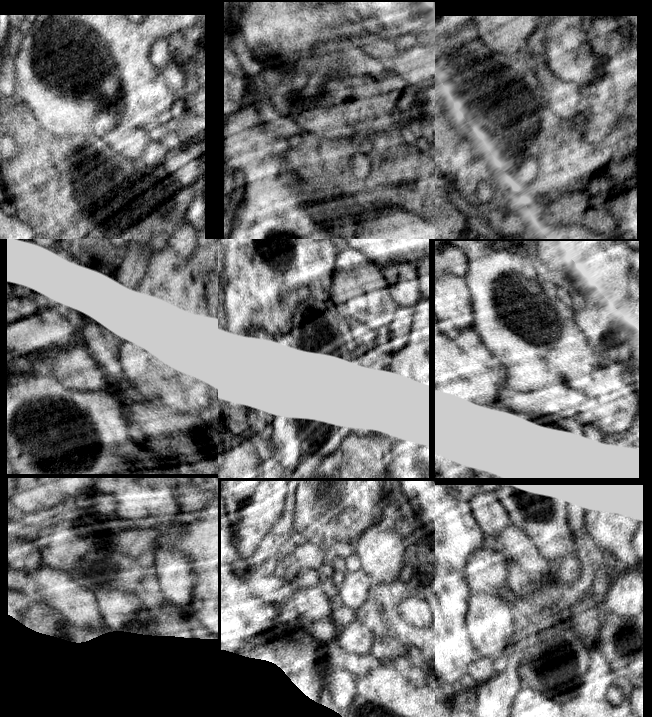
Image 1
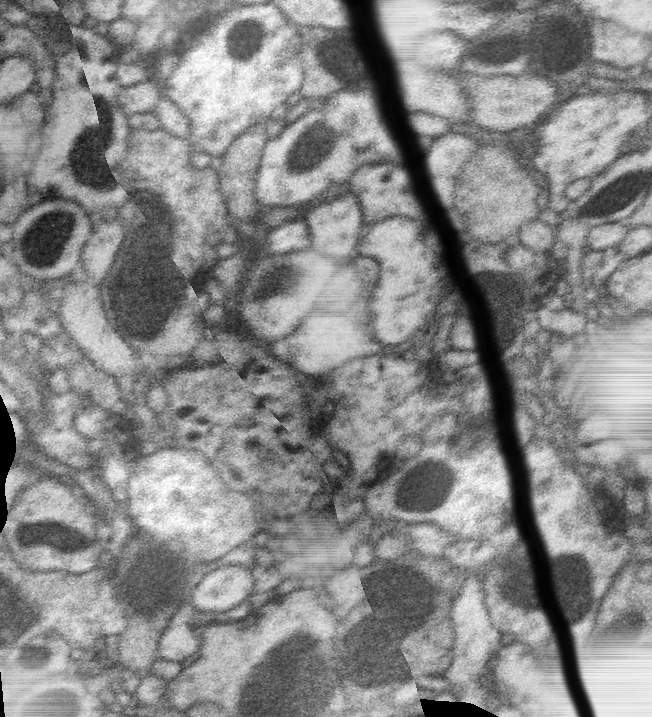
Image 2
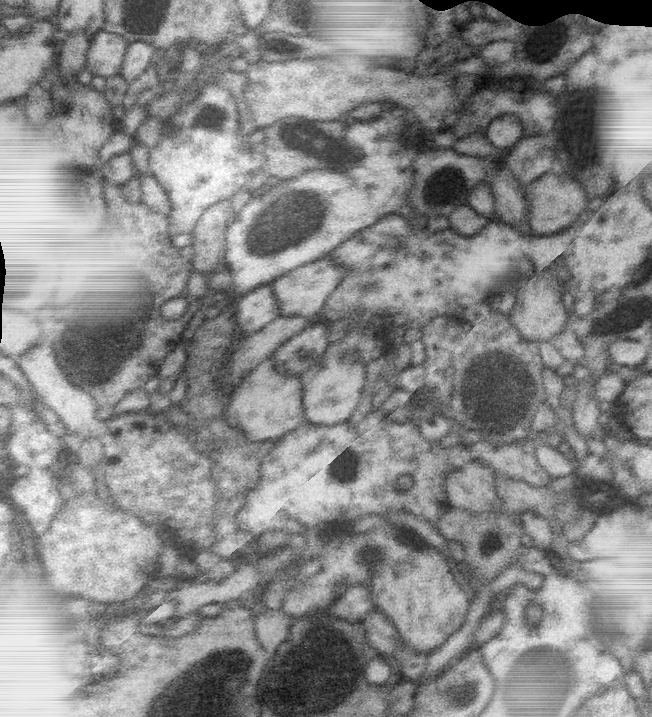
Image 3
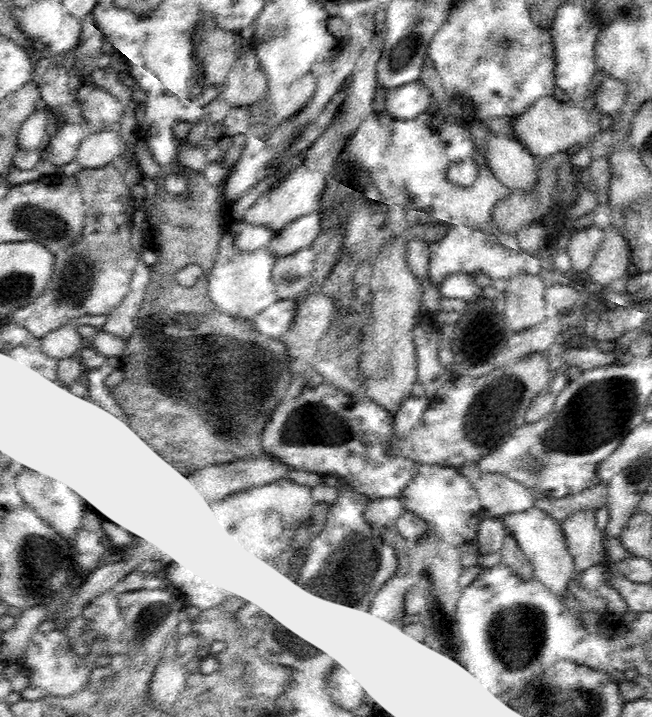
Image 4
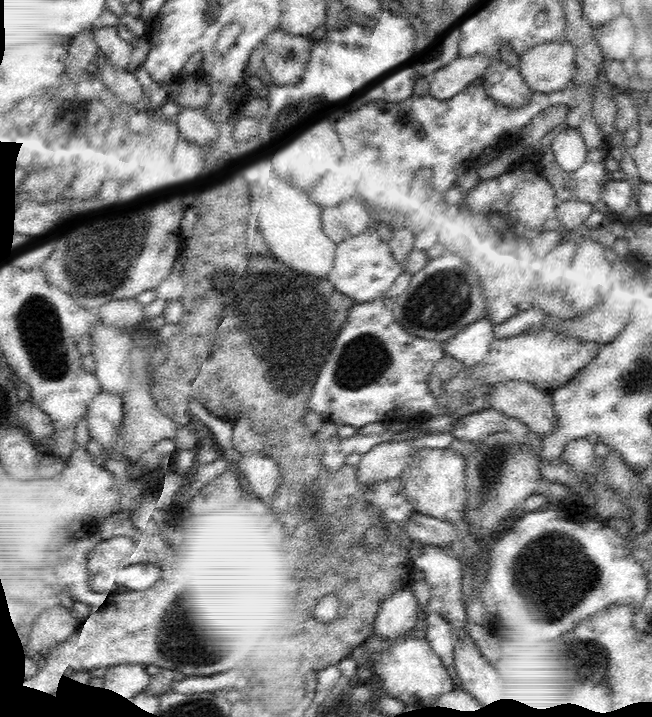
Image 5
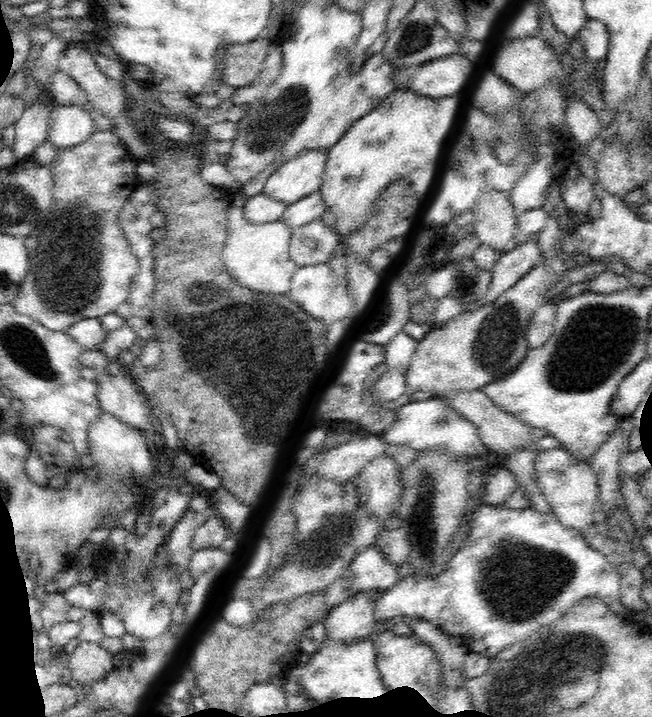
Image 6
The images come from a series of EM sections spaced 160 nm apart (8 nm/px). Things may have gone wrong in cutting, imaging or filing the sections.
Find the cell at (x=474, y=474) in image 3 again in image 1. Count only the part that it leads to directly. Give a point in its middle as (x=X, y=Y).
(x=242, y=464)

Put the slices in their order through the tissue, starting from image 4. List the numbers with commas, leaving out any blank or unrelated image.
4, 6, 5, 1, 3, 2

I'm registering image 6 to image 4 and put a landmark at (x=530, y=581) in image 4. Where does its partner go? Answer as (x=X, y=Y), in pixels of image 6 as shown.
(x=546, y=538)

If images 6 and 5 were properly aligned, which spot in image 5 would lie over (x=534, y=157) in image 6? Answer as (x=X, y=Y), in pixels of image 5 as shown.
(x=573, y=159)

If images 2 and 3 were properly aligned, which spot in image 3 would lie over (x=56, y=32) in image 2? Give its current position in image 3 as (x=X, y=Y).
(x=41, y=47)

